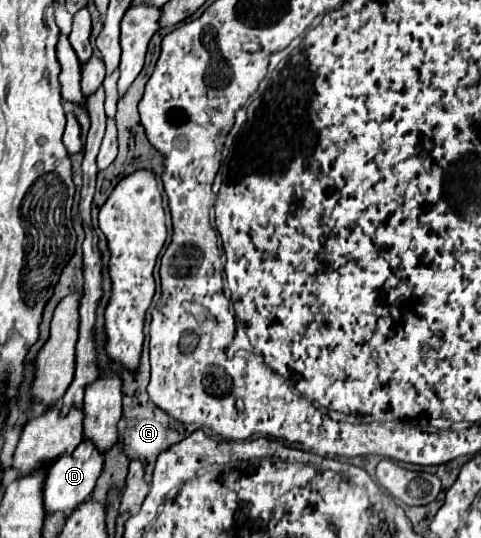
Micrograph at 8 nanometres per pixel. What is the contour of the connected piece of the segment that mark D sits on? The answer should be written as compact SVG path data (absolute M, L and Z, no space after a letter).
M83 440L79 444L79 448L75 448L69 456L57 458L53 464L49 464L49 472L47 472L47 480L45 480L45 490L43 490L43 500L45 500L45 510L49 514L61 510L65 514L71 514L81 502L85 502L93 488L95 482L103 470L103 462L105 456L103 452L97 452L97 448L93 448L93 444L89 444L89 440Z

